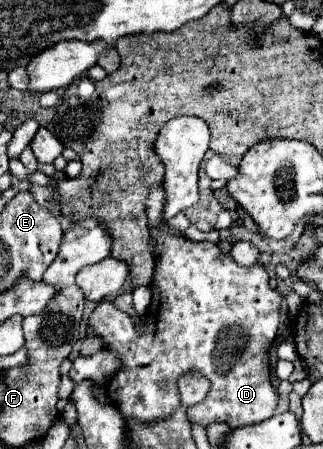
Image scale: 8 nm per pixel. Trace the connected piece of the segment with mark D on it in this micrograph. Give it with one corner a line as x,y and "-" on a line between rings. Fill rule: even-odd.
161,182
159,188
151,188
149,196
147,196
147,200
145,200
145,212
147,212
147,220
149,220
149,230
153,232
153,238
155,238
155,242
157,242
157,260
155,260
155,270
153,270
153,280
151,280
153,300
151,300
149,308
147,308
147,312
143,314
143,328
137,330
133,318
131,318
127,312
115,308
113,304
99,304
99,306
93,310
91,318
89,318
89,326
95,328
97,336
101,336
101,338
105,340
105,348
107,348
107,350
113,350
113,352
119,352
119,356
121,356
121,360
123,360
123,368
107,382
107,396
109,396
109,400
111,400
113,406
117,404
117,408
121,410
123,416
133,416
133,418
139,420
139,422
155,422
155,420
159,420
159,418
169,416
171,412
175,412
175,410
179,408
179,404
181,404
181,400
179,400
179,390
177,390
177,380
179,380
179,376
183,376
183,374
187,374
187,372
191,372
191,370
199,370
199,372
203,372
203,374
211,380
211,390
209,390
209,394
207,394
207,398
205,398
203,402
199,402
199,404
195,404
195,406
191,406
191,408
187,410
187,416
189,416
191,422
199,422
199,424
203,424
203,426
207,426
207,424
211,424
211,422
231,422
231,428
239,428
239,426
249,426
249,424
257,424
257,422
261,422
261,420
267,420
267,418
271,418
271,416
275,414
275,406
277,406
277,402
279,402
279,394
275,392
275,388
271,386
271,380
269,380
271,368
269,368
269,354
267,354
267,352
269,352
271,344
273,344
275,338
277,338
277,330
279,330
279,310
281,310
281,300
283,300
283,296
281,296
277,290
273,290
273,288
269,286
269,276
267,276
267,272
265,272
263,266
251,266
251,268
239,266
231,256
223,254
223,252
217,248
217,244
213,244
213,242
193,242
193,240
175,236
175,234
171,234
169,230
165,230
165,228
161,226
161,224
163,224
163,220
161,220
161,208
163,208
163,206
165,206
165,186
163,186
163,182

